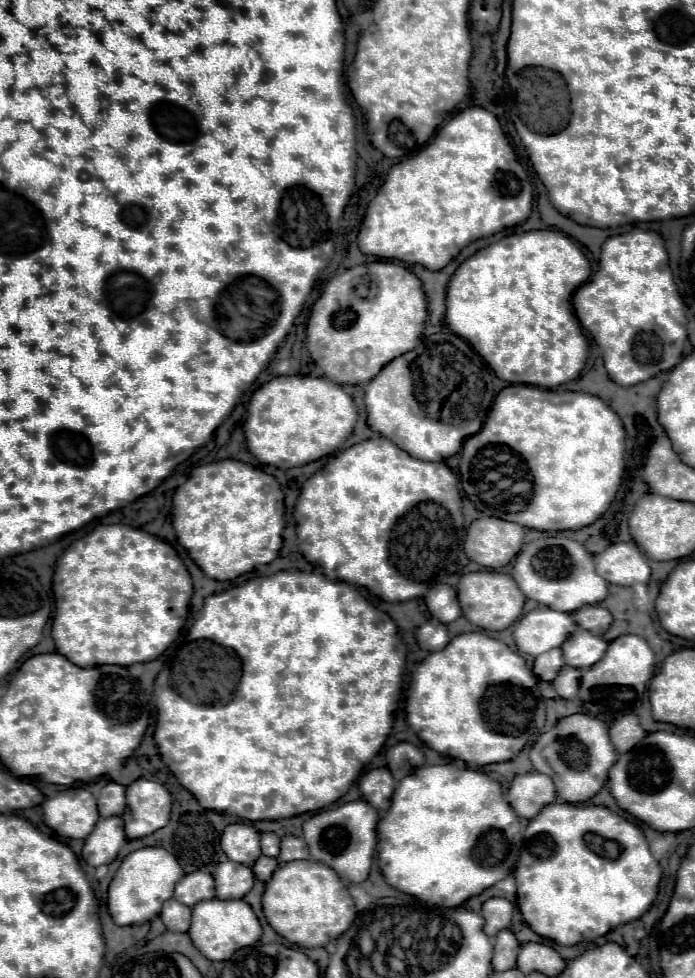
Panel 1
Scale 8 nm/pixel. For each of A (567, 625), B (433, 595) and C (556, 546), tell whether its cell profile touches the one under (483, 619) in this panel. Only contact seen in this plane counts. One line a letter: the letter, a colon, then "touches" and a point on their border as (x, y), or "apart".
A: touches (517, 619)
B: touches (458, 602)
C: touches (520, 588)

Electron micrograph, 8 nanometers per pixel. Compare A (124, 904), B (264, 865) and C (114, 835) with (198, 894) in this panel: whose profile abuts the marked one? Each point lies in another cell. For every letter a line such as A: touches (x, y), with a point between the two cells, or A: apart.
A: touches (175, 885)
B: apart
C: apart

